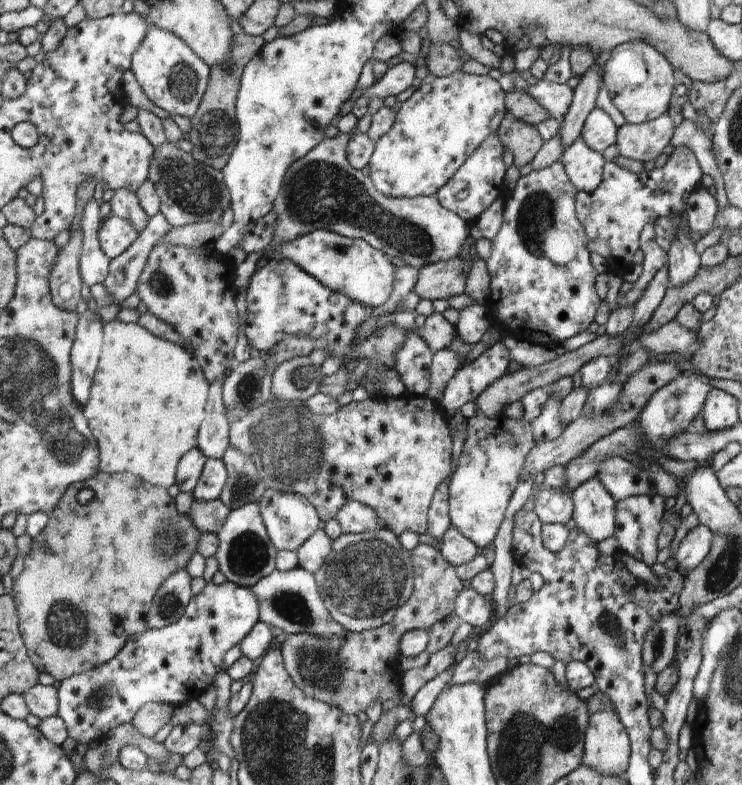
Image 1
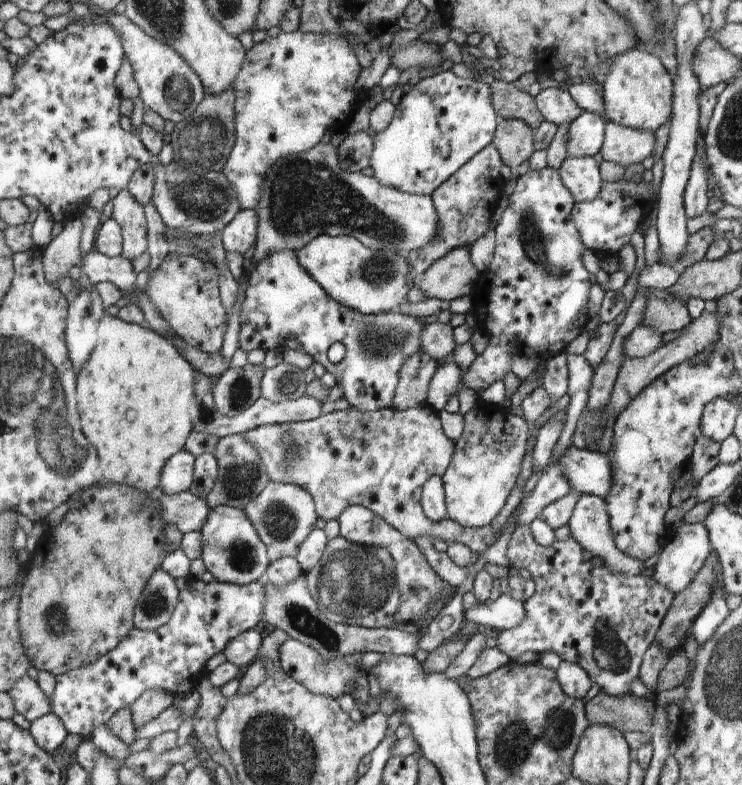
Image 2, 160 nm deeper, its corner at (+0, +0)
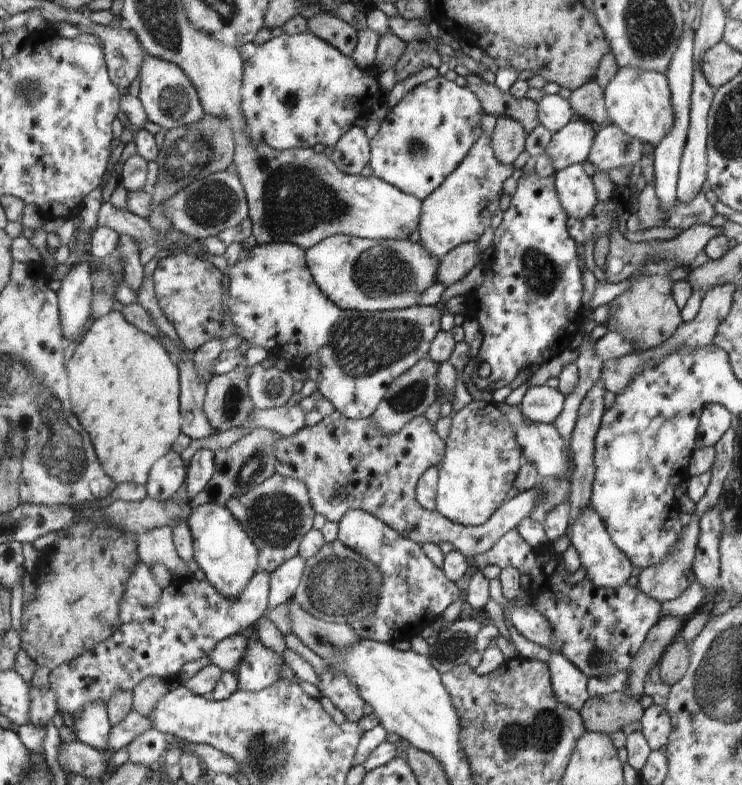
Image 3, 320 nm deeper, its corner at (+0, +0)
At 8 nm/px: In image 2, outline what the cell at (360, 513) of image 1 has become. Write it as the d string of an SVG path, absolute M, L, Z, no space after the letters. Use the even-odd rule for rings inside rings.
M352 505L337 519L339 522L339 535L353 543L366 546L382 547L391 553L395 563L395 585L400 596L398 611L393 616L394 622L418 623L429 612L432 603L446 603L451 594L451 585L435 572L429 564L427 557L414 540L404 536L399 529L392 528L383 519L376 516L371 509L362 505Z

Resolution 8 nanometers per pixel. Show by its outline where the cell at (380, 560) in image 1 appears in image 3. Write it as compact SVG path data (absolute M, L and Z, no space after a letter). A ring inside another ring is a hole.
M340 540L326 543L316 556L306 561L294 602L323 622L353 625L366 620L366 616L376 612L384 582L384 576L376 566L378 564L372 564L370 558L354 552Z

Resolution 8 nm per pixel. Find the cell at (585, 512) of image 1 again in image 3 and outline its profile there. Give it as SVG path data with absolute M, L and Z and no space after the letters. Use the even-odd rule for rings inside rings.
M589 505L572 524L570 528L571 546L580 554L581 566L586 570L587 579L598 588L619 588L632 576L631 558L620 550L619 546L611 540L600 514L594 506Z

